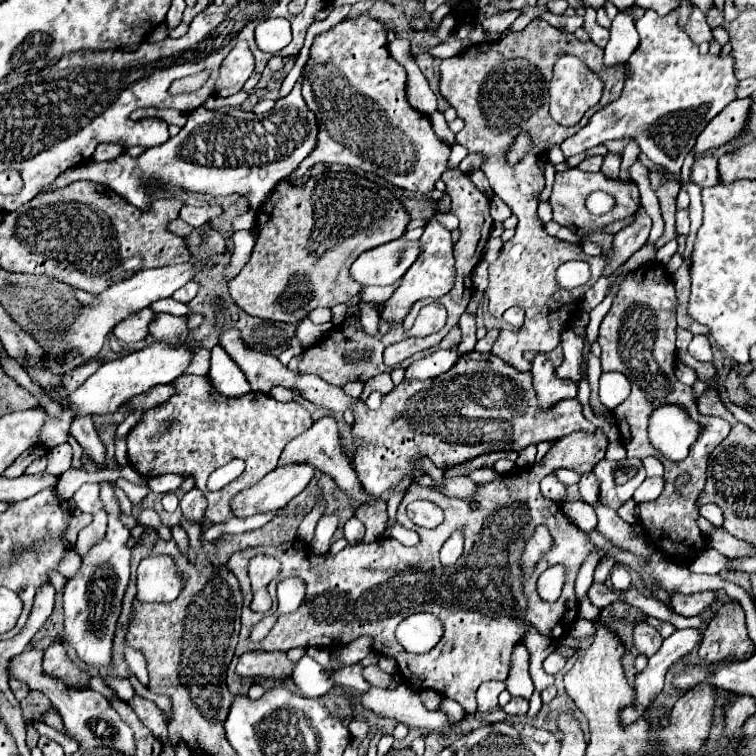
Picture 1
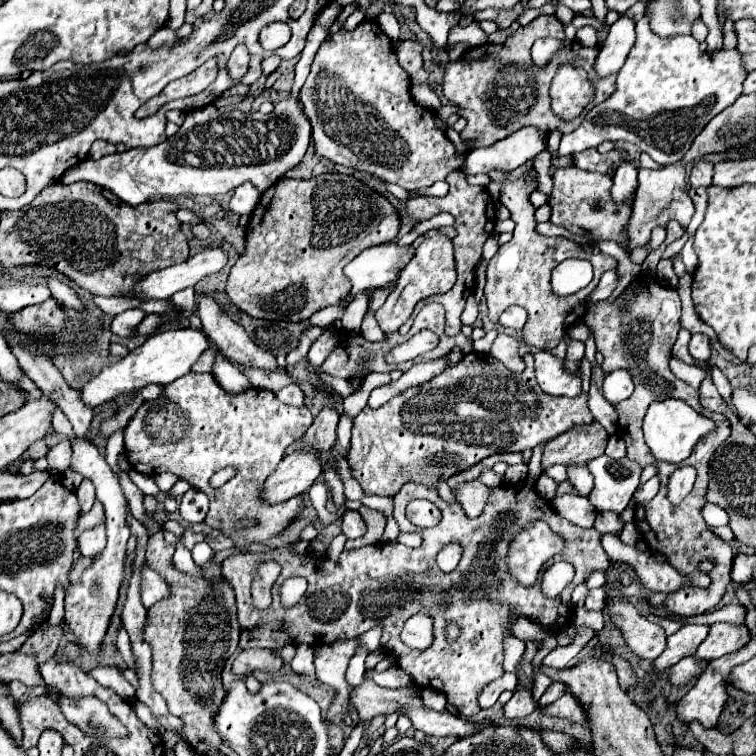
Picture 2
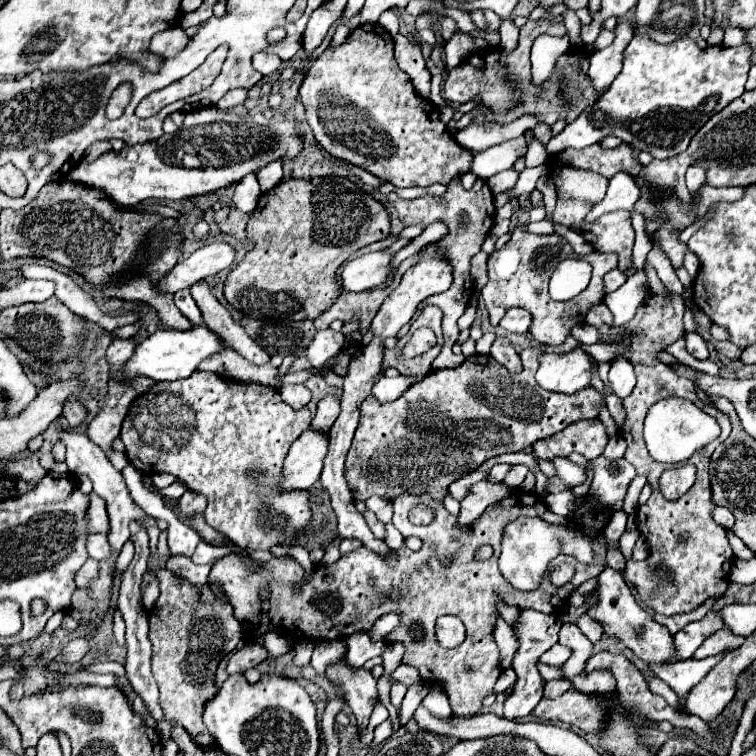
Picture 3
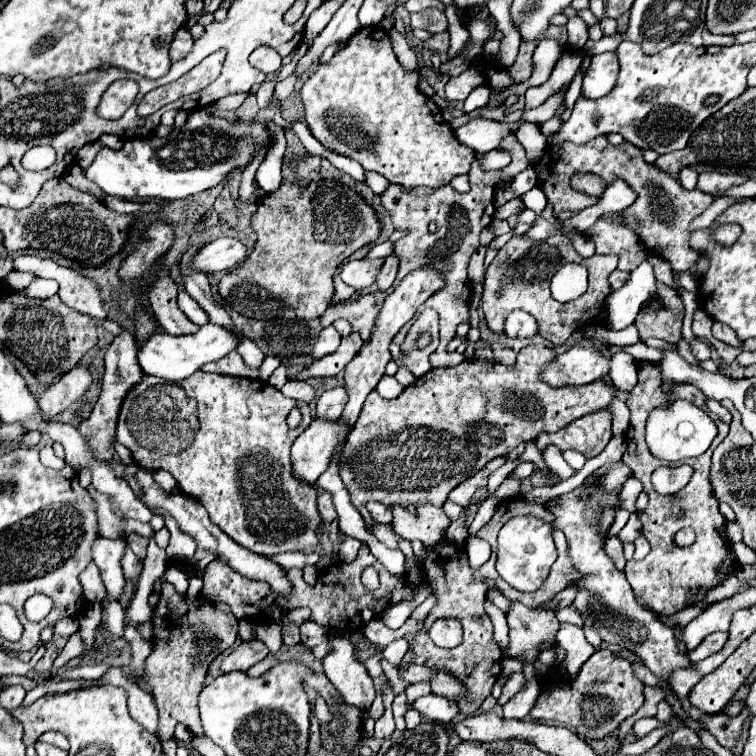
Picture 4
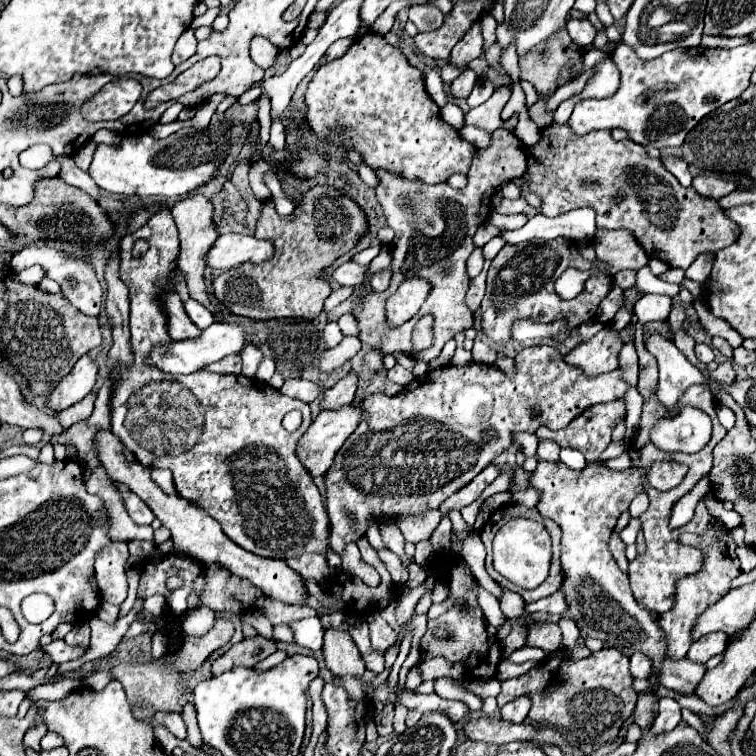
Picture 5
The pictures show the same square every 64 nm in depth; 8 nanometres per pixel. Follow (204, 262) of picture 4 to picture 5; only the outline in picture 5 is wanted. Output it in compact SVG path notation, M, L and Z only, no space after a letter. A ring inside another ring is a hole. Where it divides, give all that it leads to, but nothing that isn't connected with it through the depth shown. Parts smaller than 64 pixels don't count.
M222 234L210 248L206 262L212 268L230 270L234 266L240 266L244 262L250 264L262 264L270 260L274 254L272 240L258 240L252 234Z

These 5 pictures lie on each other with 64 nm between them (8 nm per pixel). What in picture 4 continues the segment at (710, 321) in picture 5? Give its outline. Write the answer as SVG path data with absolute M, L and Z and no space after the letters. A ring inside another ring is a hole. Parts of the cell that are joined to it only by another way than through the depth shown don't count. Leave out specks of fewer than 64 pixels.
M714 320L714 324L712 324L712 334L714 334L714 338L718 338L718 340L722 340L722 342L730 346L741 347L743 345L742 340L736 336L736 332L734 332L730 326L722 324L722 322L716 322L716 320Z

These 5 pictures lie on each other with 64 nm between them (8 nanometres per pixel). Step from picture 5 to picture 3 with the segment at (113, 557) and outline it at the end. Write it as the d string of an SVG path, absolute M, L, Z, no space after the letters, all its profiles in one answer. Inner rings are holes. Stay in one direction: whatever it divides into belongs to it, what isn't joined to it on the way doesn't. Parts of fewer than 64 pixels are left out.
M90 534L90 538L88 538L88 554L98 562L108 560L112 556L112 546L110 546L108 538L104 534Z

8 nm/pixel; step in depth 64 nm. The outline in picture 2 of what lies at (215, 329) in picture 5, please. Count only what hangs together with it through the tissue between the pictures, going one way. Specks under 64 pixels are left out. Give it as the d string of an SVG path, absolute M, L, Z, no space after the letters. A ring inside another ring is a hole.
M178 328L178 330L168 330L168 332L156 332L142 346L132 350L124 360L110 364L98 376L94 376L82 388L82 400L84 400L84 404L96 408L96 406L102 406L102 404L114 400L122 392L138 390L150 382L170 384L176 378L186 376L192 370L192 364L210 348L212 348L212 340L202 330Z

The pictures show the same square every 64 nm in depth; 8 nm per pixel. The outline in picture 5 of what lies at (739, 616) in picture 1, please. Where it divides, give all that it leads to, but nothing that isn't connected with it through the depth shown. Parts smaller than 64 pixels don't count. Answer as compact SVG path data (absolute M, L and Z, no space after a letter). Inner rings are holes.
M716 632L716 634L704 634L700 636L696 642L692 642L686 658L692 662L708 662L712 656L722 654L726 648L728 636L724 632Z

